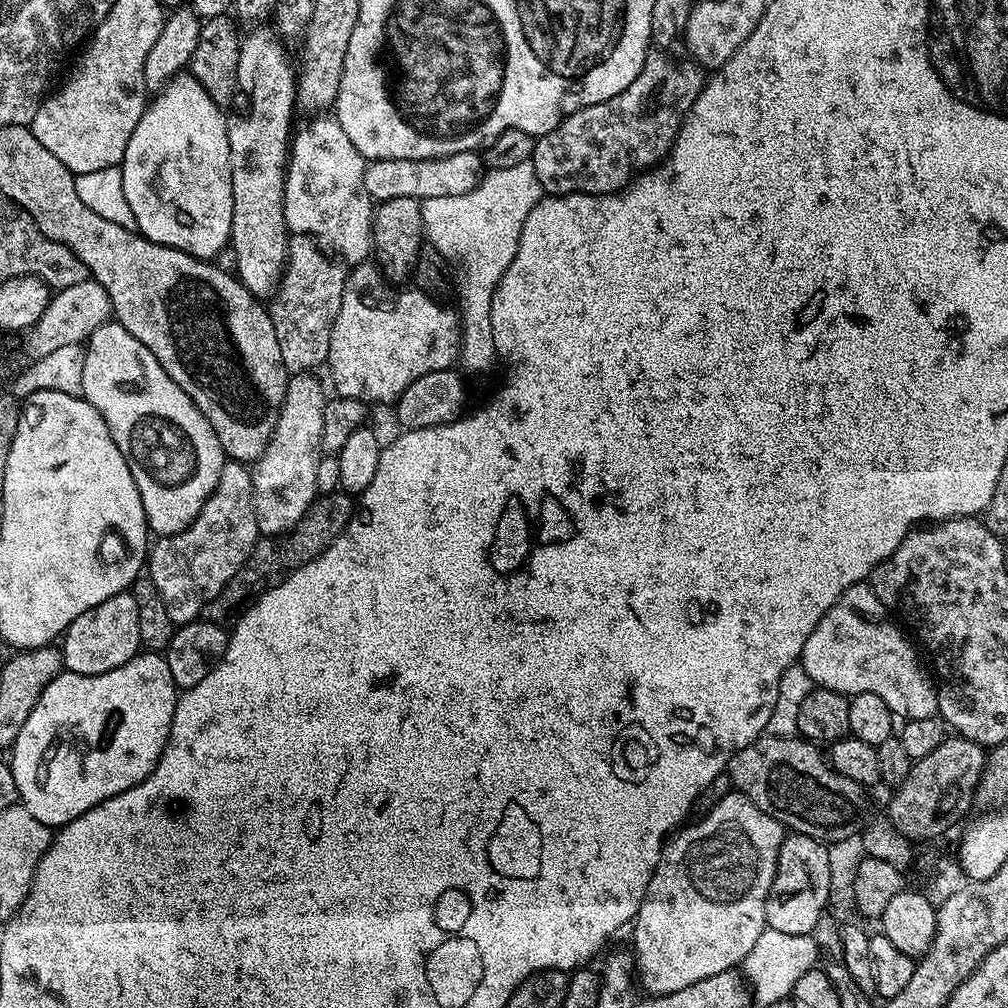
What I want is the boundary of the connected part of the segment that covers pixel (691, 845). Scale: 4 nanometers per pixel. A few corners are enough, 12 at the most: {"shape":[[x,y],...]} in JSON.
{"shape":[[729,792],[660,849],[645,993],[743,965],[784,825]]}

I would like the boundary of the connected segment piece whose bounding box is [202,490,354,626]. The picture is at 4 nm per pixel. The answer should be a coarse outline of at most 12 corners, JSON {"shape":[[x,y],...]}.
{"shape":[[317,495],[287,535],[257,539],[247,565],[204,607],[231,625],[289,570],[324,553],[353,497]]}

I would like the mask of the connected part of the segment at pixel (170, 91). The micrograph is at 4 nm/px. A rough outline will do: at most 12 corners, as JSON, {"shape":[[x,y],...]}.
{"shape":[[191,75],[151,97],[118,167],[145,240],[232,238],[226,119]]}

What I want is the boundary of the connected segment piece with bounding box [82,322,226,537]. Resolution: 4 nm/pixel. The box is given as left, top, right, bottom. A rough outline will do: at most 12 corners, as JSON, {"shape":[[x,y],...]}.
{"shape":[[121,324],[98,326],[82,395],[149,533],[198,518],[226,457],[202,410]]}

